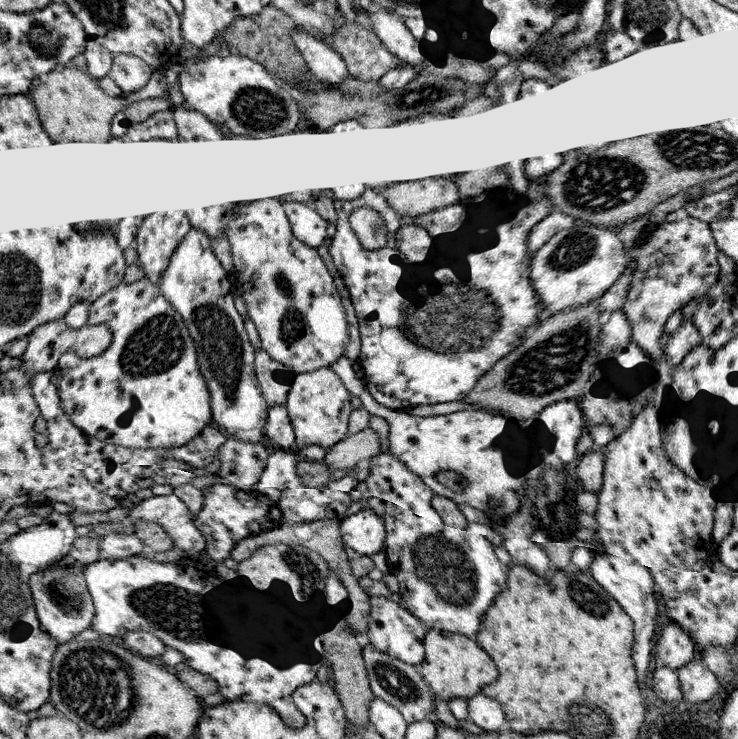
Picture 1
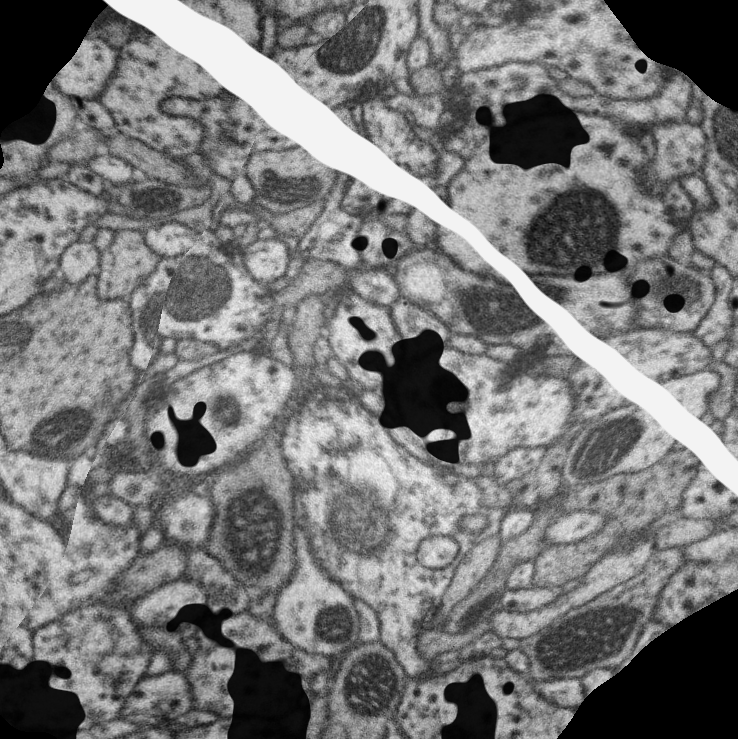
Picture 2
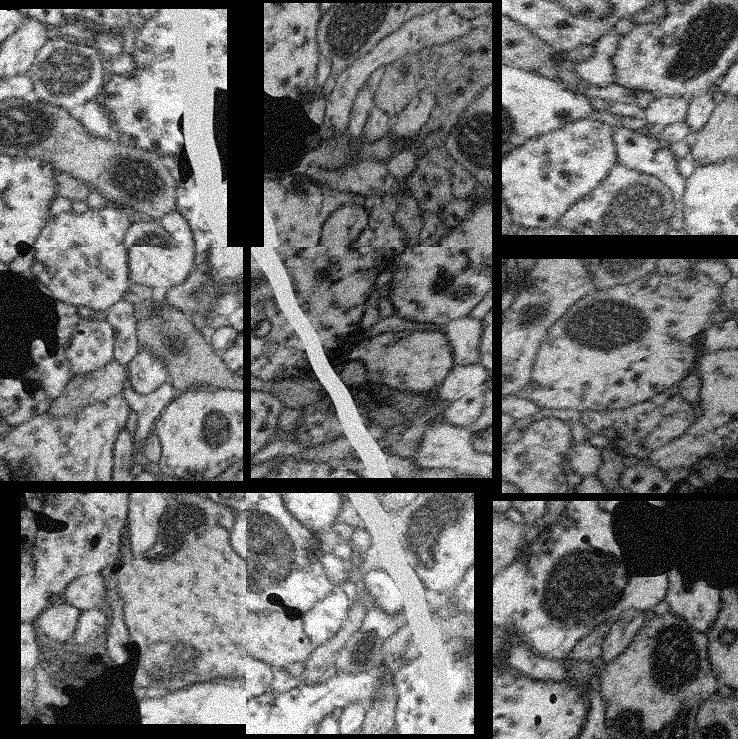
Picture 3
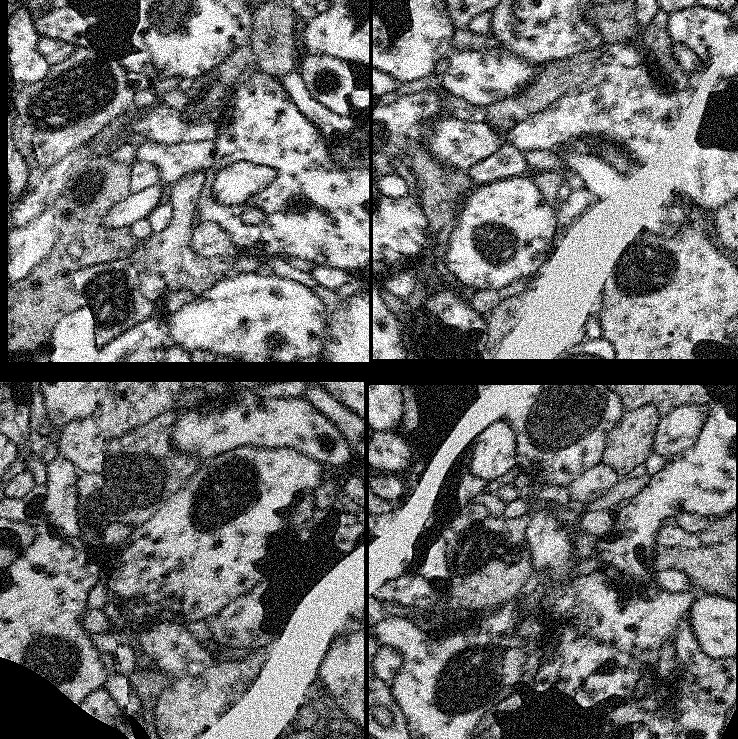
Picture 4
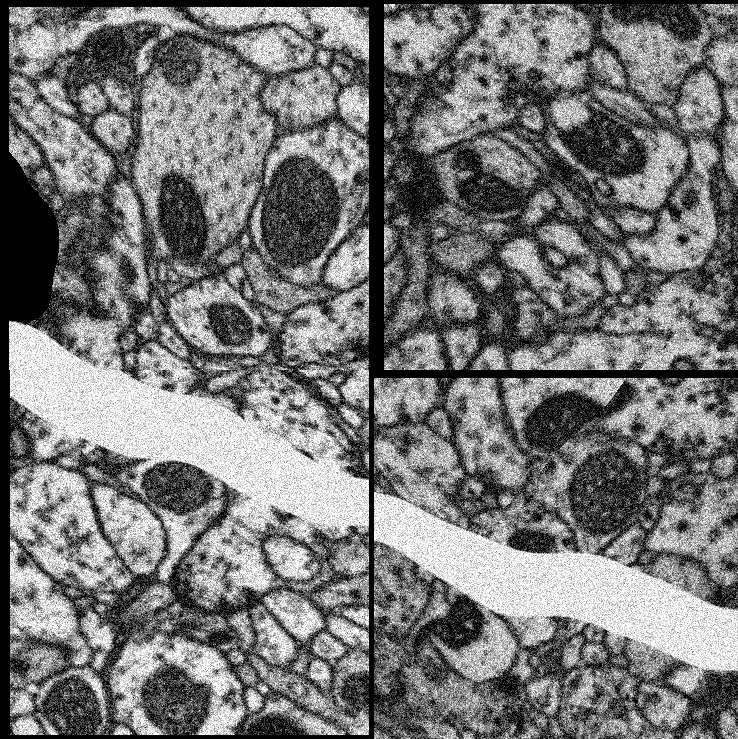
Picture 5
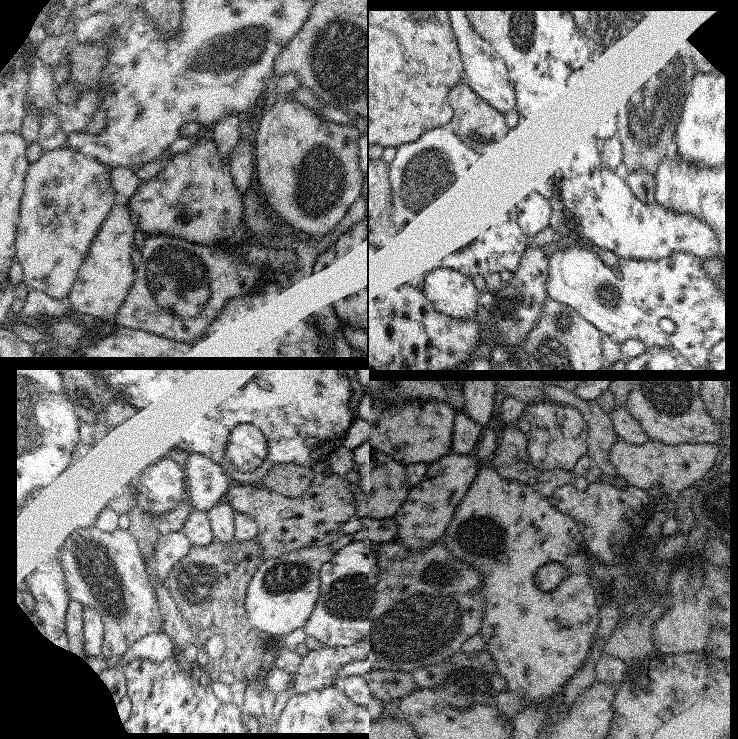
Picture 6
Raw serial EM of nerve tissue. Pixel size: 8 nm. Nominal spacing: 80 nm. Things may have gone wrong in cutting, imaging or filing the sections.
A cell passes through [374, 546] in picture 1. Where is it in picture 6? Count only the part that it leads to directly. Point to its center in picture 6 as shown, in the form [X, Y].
[450, 289]

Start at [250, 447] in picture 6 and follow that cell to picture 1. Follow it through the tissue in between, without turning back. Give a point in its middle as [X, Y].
[415, 243]

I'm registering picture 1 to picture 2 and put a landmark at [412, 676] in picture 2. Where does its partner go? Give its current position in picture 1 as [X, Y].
[557, 159]

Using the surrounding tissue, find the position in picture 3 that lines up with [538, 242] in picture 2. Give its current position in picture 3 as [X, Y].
[589, 332]

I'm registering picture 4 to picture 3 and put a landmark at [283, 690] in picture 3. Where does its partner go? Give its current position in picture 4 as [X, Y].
[670, 464]

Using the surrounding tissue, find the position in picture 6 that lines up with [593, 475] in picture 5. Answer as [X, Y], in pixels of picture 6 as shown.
[427, 606]

